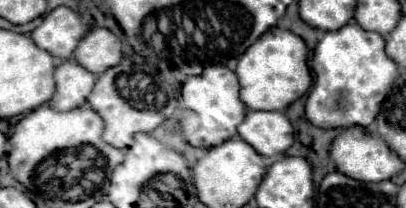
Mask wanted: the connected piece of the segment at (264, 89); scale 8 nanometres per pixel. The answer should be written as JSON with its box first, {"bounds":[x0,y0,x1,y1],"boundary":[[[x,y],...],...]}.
{"bounds":[237,27,311,111],"boundary":[[[271,27],[261,35],[239,59],[237,77],[241,85],[241,101],[249,109],[261,111],[283,111],[287,105],[297,101],[311,87],[311,73],[307,67],[307,45],[305,41],[279,27]]]}

